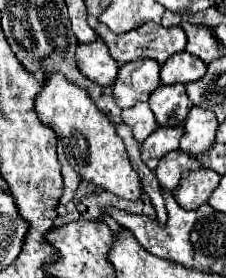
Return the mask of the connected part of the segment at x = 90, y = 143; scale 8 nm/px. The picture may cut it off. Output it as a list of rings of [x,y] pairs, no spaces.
[[[52,74],[46,78],[44,90],[36,98],[36,112],[40,120],[56,132],[58,140],[62,140],[68,162],[80,174],[80,178],[124,200],[142,198],[142,184],[128,160],[122,138],[114,132],[114,126],[110,124],[106,114],[102,114],[94,106],[86,90],[74,86],[62,74]]]

